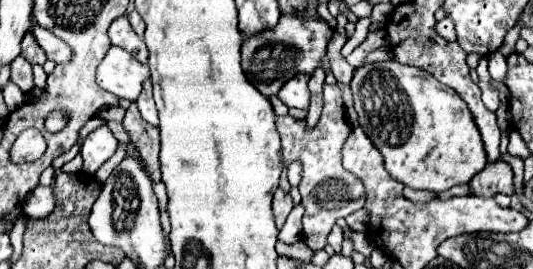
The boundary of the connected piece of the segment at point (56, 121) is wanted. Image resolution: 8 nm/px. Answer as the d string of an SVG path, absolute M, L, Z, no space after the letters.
M55 111L47 116L47 130L49 132L59 132L63 126L66 126L67 115L63 111Z

